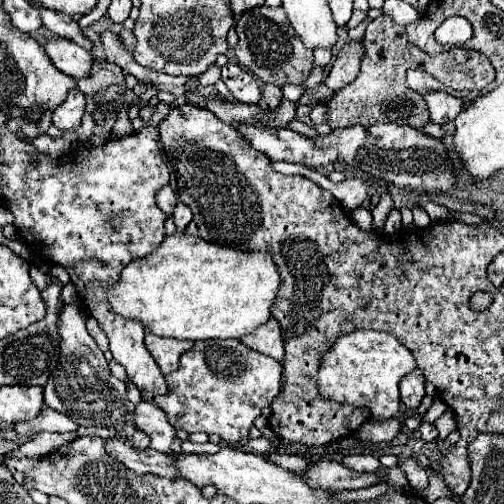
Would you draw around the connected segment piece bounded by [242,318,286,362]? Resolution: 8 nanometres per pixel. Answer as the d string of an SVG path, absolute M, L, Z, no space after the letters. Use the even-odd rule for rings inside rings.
M270 318L262 328L258 328L258 332L252 332L250 336L244 336L242 342L266 356L276 358L278 362L284 360L284 340L282 340L282 332L280 332L280 324L278 320Z

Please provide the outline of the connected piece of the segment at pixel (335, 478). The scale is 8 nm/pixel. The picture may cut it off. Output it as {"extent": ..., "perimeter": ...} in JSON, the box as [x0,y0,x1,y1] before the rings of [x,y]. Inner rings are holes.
{"extent":[304,460,384,492],"perimeter":[[[314,460],[310,470],[304,472],[306,480],[314,484],[316,488],[334,488],[336,492],[340,490],[358,490],[358,488],[368,488],[374,484],[380,484],[384,478],[378,472],[372,474],[360,474],[352,472],[340,462],[332,460]]]}

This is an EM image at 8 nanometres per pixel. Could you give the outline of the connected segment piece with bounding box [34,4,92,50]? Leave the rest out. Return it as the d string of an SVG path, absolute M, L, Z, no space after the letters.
M34 4L40 12L40 18L42 18L42 26L46 26L50 32L54 32L56 36L62 36L62 38L70 38L72 42L76 42L78 46L84 46L86 50L90 50L90 40L86 40L86 36L80 32L78 24L72 20L72 16L68 14L62 14L62 12L56 12L56 10L50 10L50 8L44 8L42 4Z

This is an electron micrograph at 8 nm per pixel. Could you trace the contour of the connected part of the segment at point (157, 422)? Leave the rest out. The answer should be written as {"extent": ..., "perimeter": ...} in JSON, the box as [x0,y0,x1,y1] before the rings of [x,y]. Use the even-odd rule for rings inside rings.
{"extent":[136,402,176,452],"perimeter":[[[140,402],[136,406],[136,426],[150,436],[150,446],[158,452],[170,452],[176,440],[176,430],[168,424],[164,410],[152,402]]]}

